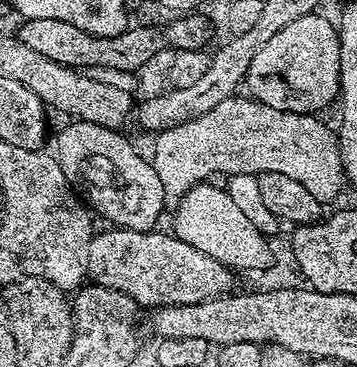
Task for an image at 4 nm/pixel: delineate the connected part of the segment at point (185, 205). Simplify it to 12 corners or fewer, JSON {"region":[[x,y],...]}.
{"region":[[225,188],[185,192],[172,233],[231,270],[266,269],[271,240]]}

